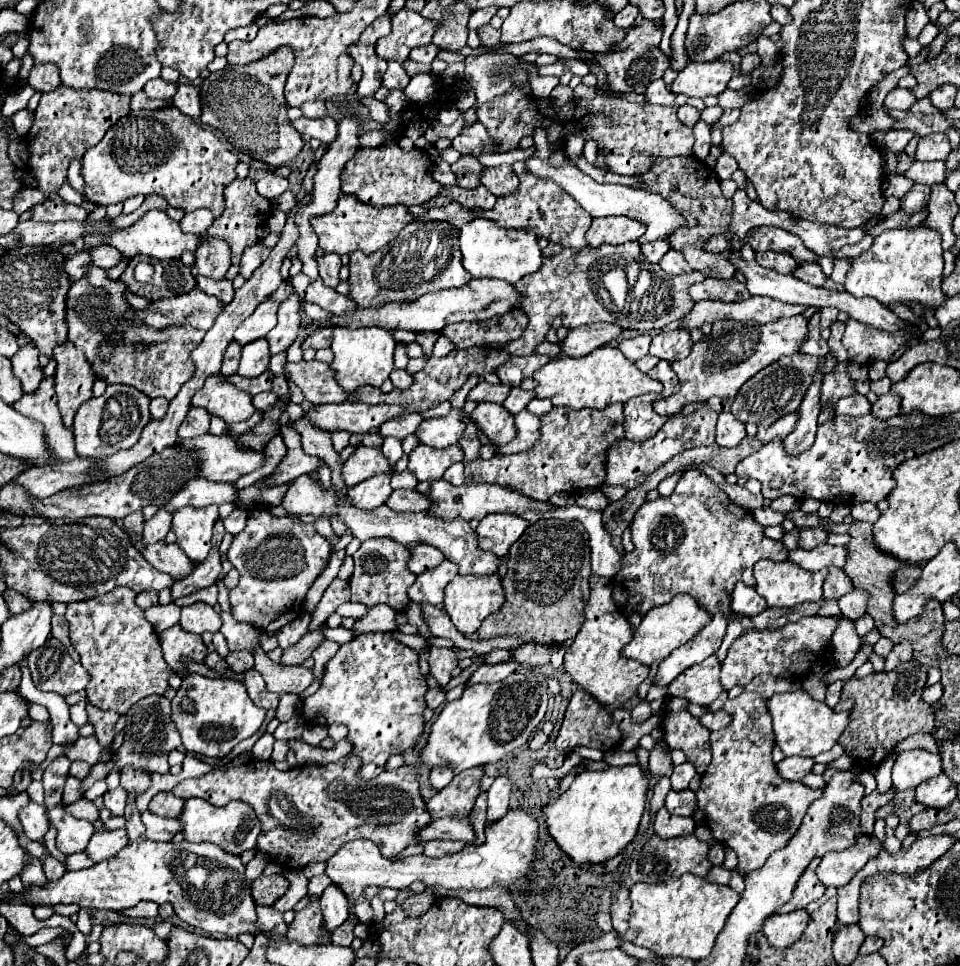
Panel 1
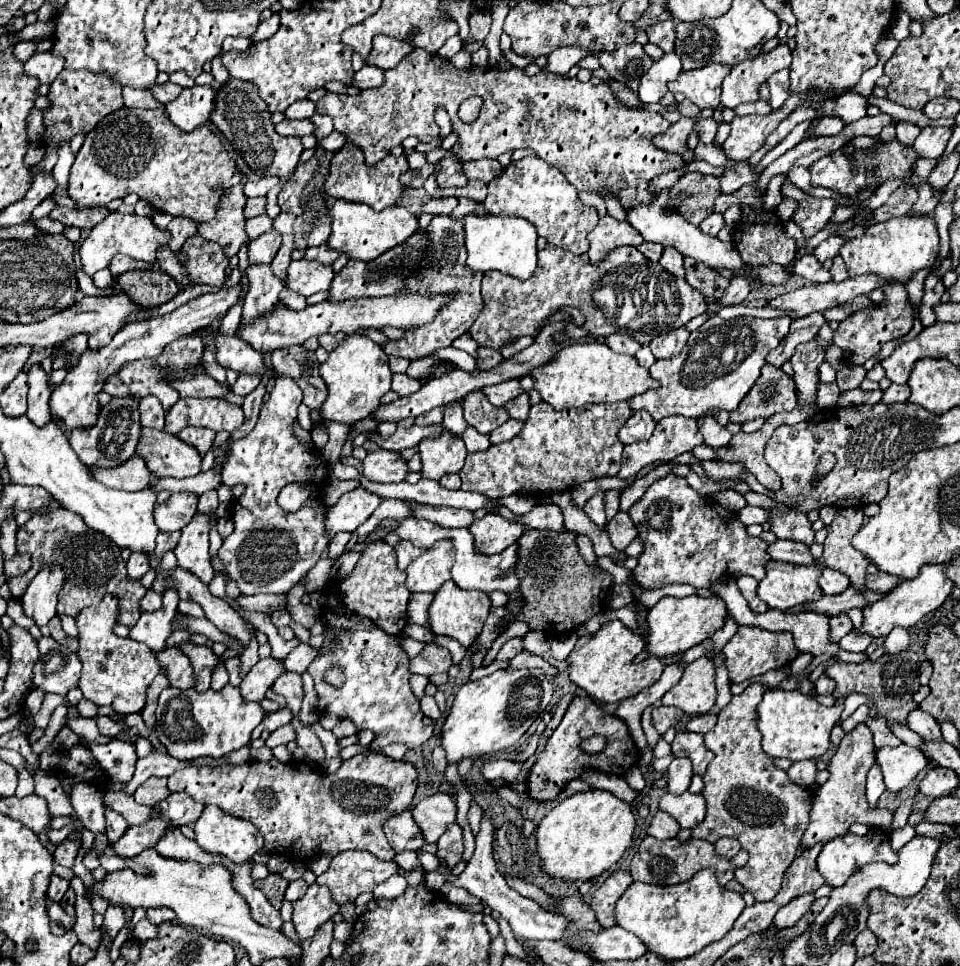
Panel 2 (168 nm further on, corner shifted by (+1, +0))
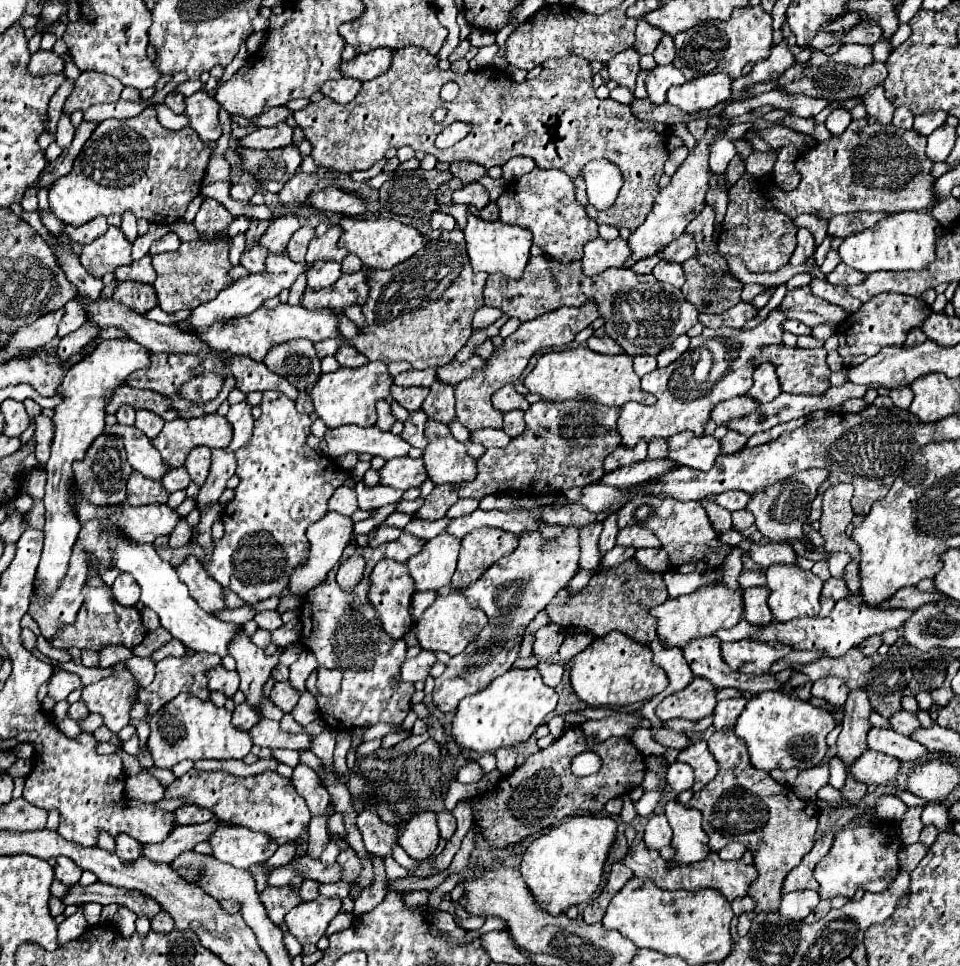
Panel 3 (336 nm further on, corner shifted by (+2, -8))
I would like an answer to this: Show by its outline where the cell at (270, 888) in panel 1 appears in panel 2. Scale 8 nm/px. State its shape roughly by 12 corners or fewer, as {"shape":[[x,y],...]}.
{"shape":[[269,874],[255,886],[279,910],[285,898],[287,880]]}

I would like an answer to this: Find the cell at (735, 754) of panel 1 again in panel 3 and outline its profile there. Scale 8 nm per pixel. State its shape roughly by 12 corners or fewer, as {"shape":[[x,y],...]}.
{"shape":[[734,730],[708,738],[720,770],[688,802],[710,850],[742,842],[758,868],[742,913],[778,912],[816,842],[814,804],[750,764]]}

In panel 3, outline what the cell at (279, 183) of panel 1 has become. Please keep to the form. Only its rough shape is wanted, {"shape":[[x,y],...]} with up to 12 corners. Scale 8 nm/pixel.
{"shape":[[234,184],[230,196],[234,200],[250,202],[256,190],[250,184]]}

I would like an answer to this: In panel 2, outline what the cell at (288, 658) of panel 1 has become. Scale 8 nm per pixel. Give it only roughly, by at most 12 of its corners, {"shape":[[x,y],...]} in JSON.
{"shape":[[275,658],[259,660],[241,682],[243,702],[261,702],[285,672]]}

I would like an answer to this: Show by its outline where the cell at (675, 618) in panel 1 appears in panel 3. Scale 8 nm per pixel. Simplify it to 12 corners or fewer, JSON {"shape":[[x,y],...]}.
{"shape":[[702,588],[654,606],[664,648],[732,628],[742,594]]}

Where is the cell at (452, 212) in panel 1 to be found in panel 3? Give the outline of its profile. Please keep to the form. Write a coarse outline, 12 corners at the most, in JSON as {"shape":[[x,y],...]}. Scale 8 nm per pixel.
{"shape":[[490,202],[486,208],[468,212],[482,220],[498,220],[498,206]]}

